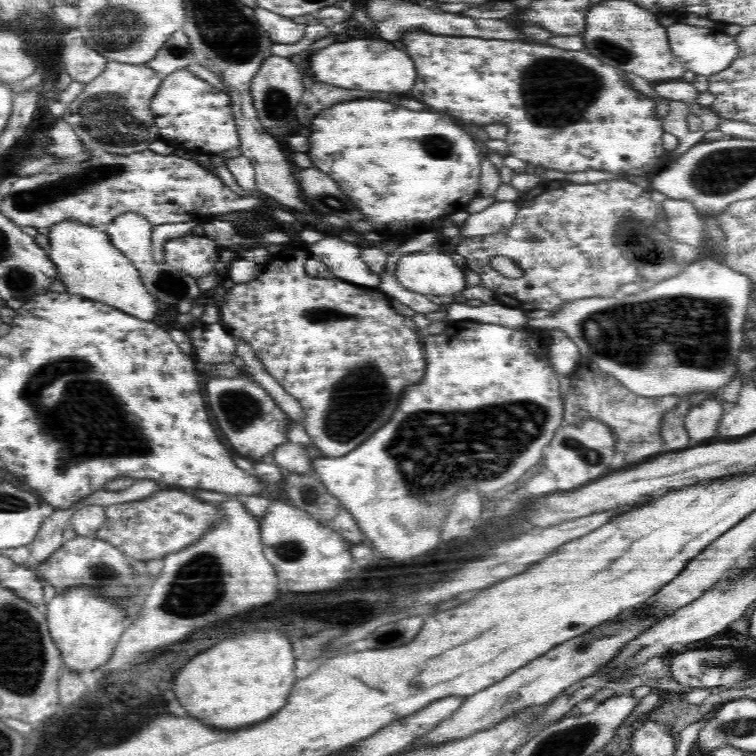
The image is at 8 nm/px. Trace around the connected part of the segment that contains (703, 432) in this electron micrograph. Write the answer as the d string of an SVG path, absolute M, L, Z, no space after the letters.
M706 398L699 405L692 406L684 422L684 427L692 440L706 440L716 436L725 403L720 399Z

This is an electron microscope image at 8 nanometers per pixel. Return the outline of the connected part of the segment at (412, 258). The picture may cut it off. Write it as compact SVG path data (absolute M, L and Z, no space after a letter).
M413 252L402 256L396 266L396 276L402 286L420 294L458 294L468 285L465 271L446 252Z

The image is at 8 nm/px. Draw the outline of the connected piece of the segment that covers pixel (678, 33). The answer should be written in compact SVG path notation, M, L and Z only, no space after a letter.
M675 22L667 27L667 33L674 57L687 70L691 70L696 75L710 77L717 74L717 72L728 68L740 52L735 37L722 32L722 26L710 29L691 26L684 22Z

